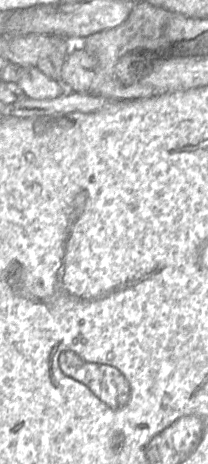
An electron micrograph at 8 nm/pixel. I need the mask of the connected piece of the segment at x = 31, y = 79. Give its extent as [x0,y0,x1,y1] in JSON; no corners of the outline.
[17,67,67,100]

